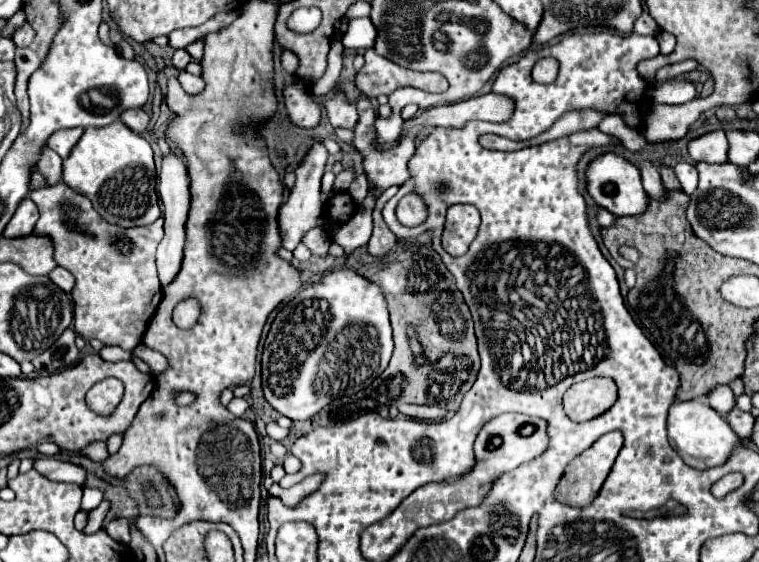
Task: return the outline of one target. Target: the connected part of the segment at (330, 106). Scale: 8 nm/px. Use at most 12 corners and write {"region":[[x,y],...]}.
{"region":[[343,90],[322,103],[329,122],[355,128],[357,108]]}

